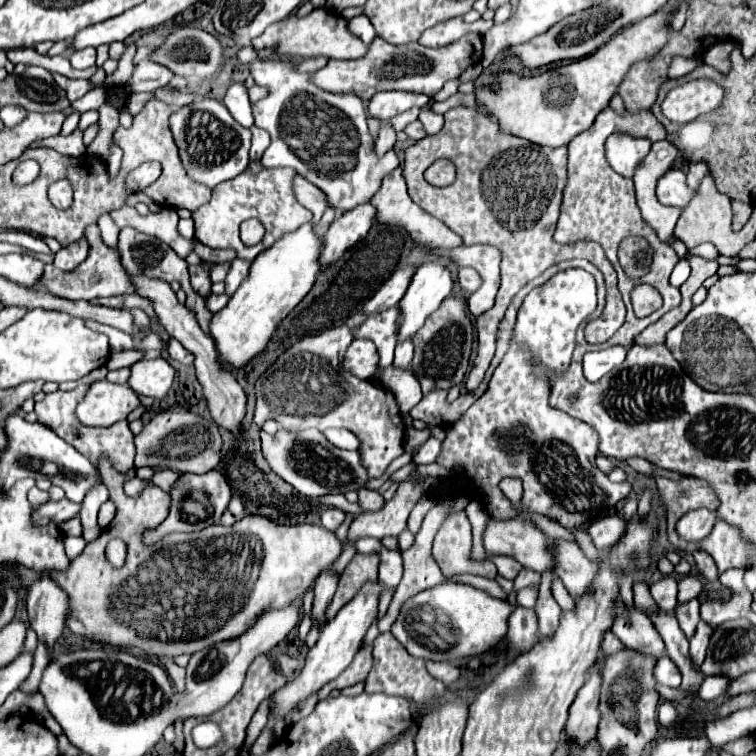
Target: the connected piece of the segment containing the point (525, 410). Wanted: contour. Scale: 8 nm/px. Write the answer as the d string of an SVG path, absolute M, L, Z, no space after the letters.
M584 269L560 271L552 279L548 279L542 287L532 289L528 293L528 297L524 299L518 311L512 345L508 353L504 355L504 359L500 361L500 365L496 367L486 393L460 417L458 423L450 425L446 431L446 439L442 443L442 453L438 457L438 463L444 465L446 469L452 469L456 465L458 477L454 477L450 485L440 487L432 493L438 503L452 505L450 497L456 497L458 493L466 497L474 497L476 493L476 499L482 501L482 505L492 517L510 519L510 517L516 517L516 511L512 511L510 501L498 489L498 483L504 477L518 477L522 479L522 485L524 485L524 497L522 497L524 509L552 517L562 527L570 529L570 527L578 527L578 525L592 521L596 515L600 515L602 511L610 509L620 499L626 499L630 495L632 485L628 481L612 483L594 465L594 457L598 453L596 449L598 437L594 435L594 429L570 417L568 413L550 407L548 403L550 381L546 375L538 373L538 367L548 369L552 373L564 373L568 369L572 351L576 347L576 329L594 311L596 311L596 283L594 283L594 277L586 273Z

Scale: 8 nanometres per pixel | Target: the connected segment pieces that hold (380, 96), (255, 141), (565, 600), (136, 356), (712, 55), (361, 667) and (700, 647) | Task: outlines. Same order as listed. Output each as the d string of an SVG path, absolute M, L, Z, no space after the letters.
M378 91L368 101L368 113L378 119L394 117L402 111L408 111L412 107L424 107L428 105L430 97L422 93L410 93L410 91Z
M256 125L250 127L252 131L252 147L250 147L250 157L252 159L260 159L260 155L266 151L266 147L270 145L270 137L266 131L258 129Z
M560 578L553 581L551 585L551 592L554 599L557 601L563 611L570 611L574 609L575 601L564 587Z
M130 349L130 351L118 351L118 353L112 353L110 355L110 361L108 361L108 369L112 371L112 369L122 369L122 367L130 367L130 365L134 365L136 361L140 361L140 359L144 359L146 357L146 353L144 351L140 351L140 349Z
M718 41L718 43L714 43L714 45L704 53L704 63L716 67L718 71L728 73L728 69L730 69L728 55L730 55L732 47L734 47L734 45L728 43L728 41Z
M362 647L354 661L346 667L344 673L340 673L334 681L326 683L320 691L318 691L318 697L320 699L326 699L330 695L332 689L344 689L344 687L350 687L350 685L356 685L360 681L364 681L370 673L370 667L372 667L372 647Z
M700 621L700 625L698 625L694 637L690 639L690 657L692 657L692 665L694 665L696 671L700 669L702 661L704 661L710 633L712 633L712 627L710 627L710 625L702 625L702 621Z

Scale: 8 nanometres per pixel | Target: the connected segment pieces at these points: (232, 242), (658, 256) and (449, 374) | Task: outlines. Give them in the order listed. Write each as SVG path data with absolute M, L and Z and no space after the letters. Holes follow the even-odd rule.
M262 167L258 173L252 173L250 169L246 169L238 177L224 181L222 185L216 185L212 189L212 199L200 209L192 211L192 219L196 225L196 239L212 249L234 249L240 259L252 261L262 249L270 247L272 241L276 241L282 233L294 231L312 219L312 213L296 199L296 193L294 193L296 175L298 173L294 169ZM252 217L256 217L264 225L266 233L258 245L244 247L238 235L238 227L244 219L252 219Z
M606 107L594 121L594 125L590 129L586 129L584 133L580 133L578 137L574 137L574 141L570 141L568 145L568 185L564 189L564 203L562 203L562 213L560 213L560 221L554 233L554 241L558 243L572 243L578 239L586 239L586 241L596 241L602 245L606 257L610 259L610 263L614 265L616 273L618 273L618 285L620 285L620 293L624 297L626 303L626 321L624 325L618 329L618 333L606 341L602 345L602 349L606 347L614 347L614 345L622 345L622 347L630 347L634 343L634 337L638 333L642 333L642 329L646 329L650 323L658 321L664 313L668 313L670 309L678 307L682 301L682 295L676 287L670 285L668 277L674 269L674 265L678 263L678 255L674 253L672 247L662 243L656 233L642 221L640 217L640 209L636 205L636 191L634 191L634 183L626 181L624 177L620 177L610 163L606 161L604 155L604 141L608 139L608 135L616 133L616 131L624 131L624 133L632 133L634 137L644 137L652 143L666 139L666 129L664 125L654 117L654 113L650 109L642 109L640 111L624 111L624 113L616 113L612 107ZM630 235L644 236L649 243L650 248L654 251L650 257L650 267L648 273L640 279L628 279L628 275L622 271L616 251L622 239L630 237ZM638 283L648 283L652 287L656 287L664 299L664 307L658 309L658 315L648 315L644 319L634 317L632 313L632 305L630 305L630 291L632 285Z
M452 293L442 301L442 305L426 319L424 327L418 329L414 335L414 359L412 359L412 369L416 371L416 377L422 385L422 393L428 393L430 389L450 389L452 385L460 385L464 375L468 373L470 365L470 355L472 355L472 345L474 345L474 321L466 309L468 297L462 293Z

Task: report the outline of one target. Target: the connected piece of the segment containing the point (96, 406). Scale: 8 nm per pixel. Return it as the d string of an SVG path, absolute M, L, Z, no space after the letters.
M98 381L90 385L86 397L76 407L76 417L88 427L110 427L140 405L136 393L128 385Z

